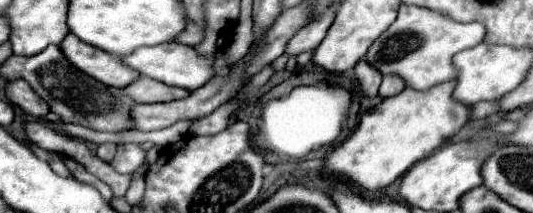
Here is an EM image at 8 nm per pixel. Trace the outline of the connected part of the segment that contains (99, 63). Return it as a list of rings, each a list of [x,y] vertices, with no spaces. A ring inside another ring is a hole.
[[[68,34],[62,40],[60,48],[62,48],[62,54],[76,68],[86,72],[88,76],[94,76],[94,80],[102,80],[102,84],[124,88],[140,76],[136,70],[122,64],[122,60],[118,60],[118,56],[112,56],[100,48],[94,48],[94,46],[78,40],[74,34]]]

